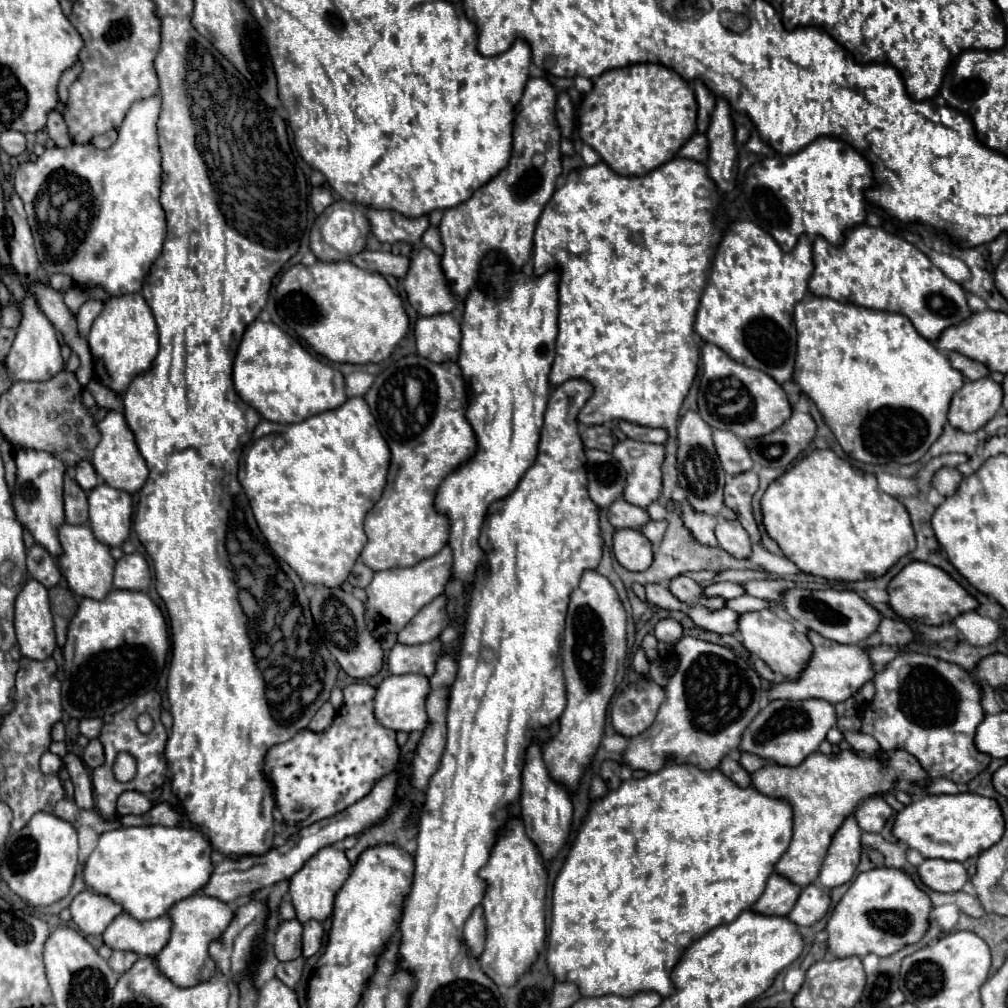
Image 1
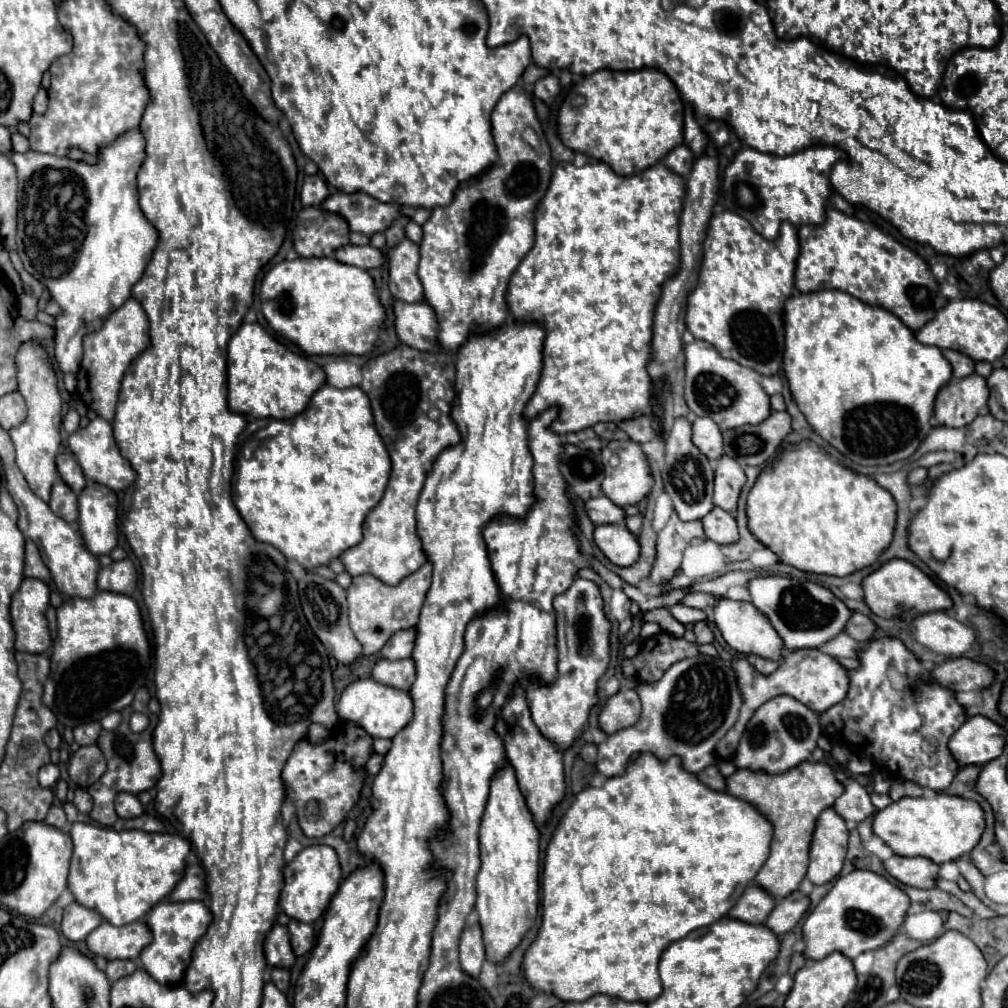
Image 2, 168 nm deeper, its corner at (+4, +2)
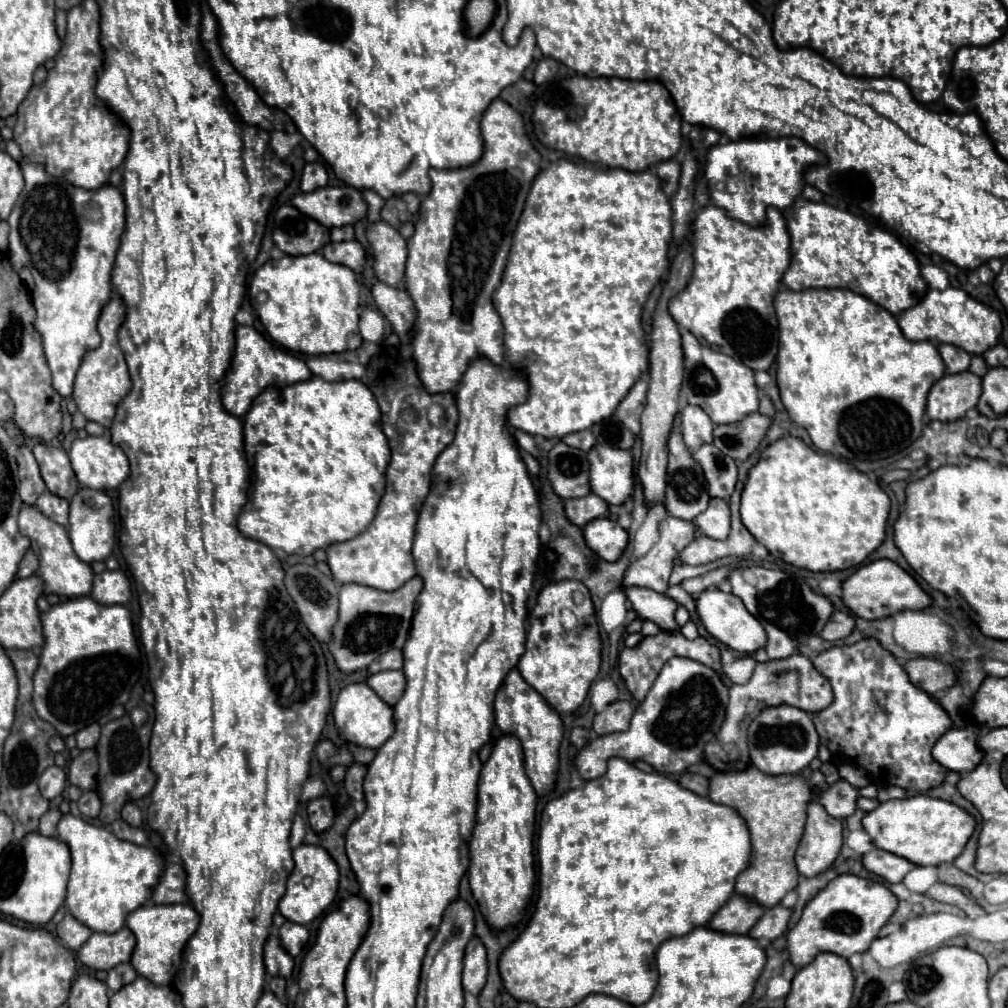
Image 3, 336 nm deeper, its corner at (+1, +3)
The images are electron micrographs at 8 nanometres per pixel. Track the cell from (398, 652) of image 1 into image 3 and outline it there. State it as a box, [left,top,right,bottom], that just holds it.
[366,670,406,706]

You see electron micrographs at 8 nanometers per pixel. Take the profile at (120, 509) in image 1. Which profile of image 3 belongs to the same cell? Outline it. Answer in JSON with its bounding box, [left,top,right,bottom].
[68,488,114,562]

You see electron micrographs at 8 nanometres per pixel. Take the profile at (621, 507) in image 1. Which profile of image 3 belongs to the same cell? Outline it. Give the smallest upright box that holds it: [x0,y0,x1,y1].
[564,494,608,528]

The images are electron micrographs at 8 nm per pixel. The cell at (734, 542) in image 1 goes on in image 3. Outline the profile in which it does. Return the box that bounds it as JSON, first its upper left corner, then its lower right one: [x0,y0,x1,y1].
[694,498,730,540]

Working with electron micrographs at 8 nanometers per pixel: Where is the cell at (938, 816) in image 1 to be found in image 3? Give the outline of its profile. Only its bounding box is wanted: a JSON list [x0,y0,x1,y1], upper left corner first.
[862,794,976,866]

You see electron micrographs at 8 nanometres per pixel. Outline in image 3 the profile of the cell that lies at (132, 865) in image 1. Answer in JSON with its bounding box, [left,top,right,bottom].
[58,802,162,934]

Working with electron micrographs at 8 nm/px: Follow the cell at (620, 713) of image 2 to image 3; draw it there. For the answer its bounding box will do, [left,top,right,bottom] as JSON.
[592,700,632,736]

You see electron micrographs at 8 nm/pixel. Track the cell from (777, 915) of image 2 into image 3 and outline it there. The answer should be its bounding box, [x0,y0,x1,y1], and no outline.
[748,906,790,940]

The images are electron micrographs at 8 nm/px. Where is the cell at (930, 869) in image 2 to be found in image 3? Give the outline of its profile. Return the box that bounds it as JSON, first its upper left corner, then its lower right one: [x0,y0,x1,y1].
[862,848,916,882]

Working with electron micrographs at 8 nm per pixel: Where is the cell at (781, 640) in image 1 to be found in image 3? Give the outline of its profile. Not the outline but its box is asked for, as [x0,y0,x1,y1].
[696,588,766,654]

